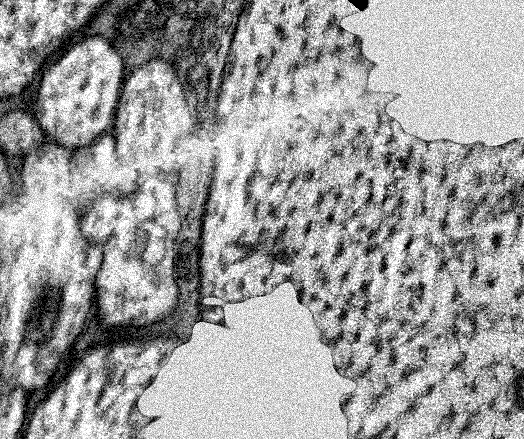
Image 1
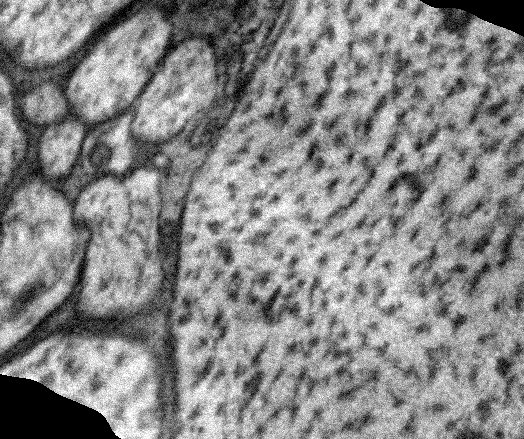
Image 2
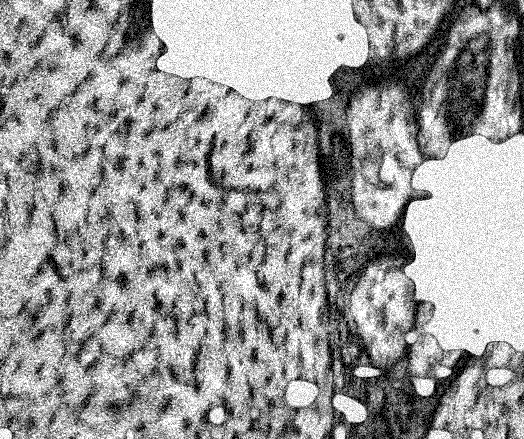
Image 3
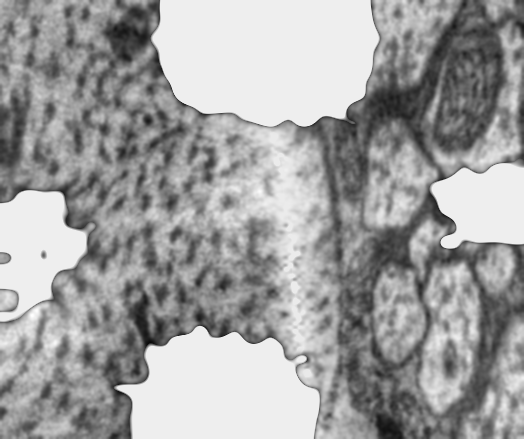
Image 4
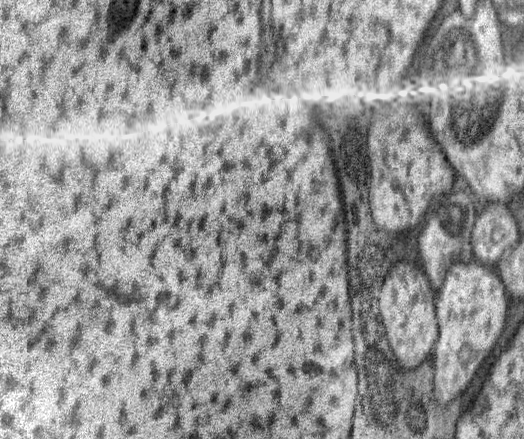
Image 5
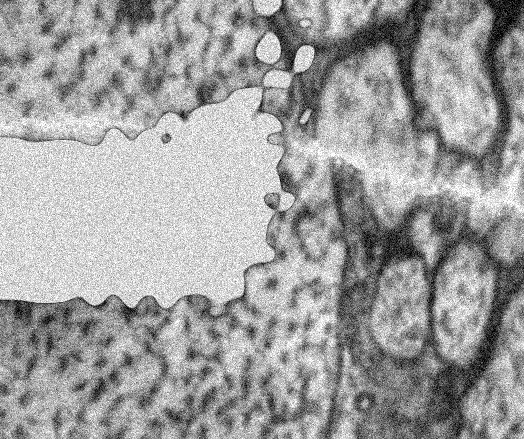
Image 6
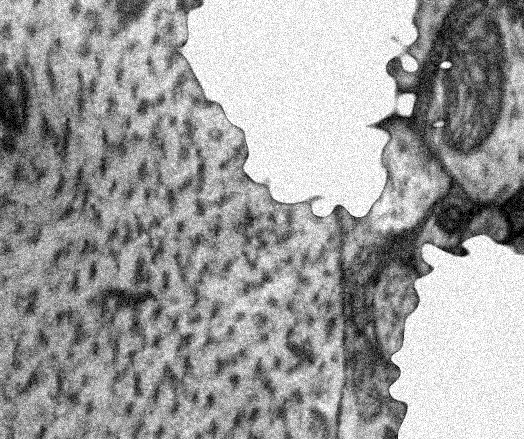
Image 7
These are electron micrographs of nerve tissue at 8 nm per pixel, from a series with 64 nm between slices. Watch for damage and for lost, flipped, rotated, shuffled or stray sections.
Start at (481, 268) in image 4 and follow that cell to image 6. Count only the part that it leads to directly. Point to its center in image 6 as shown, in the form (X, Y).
(510, 242)

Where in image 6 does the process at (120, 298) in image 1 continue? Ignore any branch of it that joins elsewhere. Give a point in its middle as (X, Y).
(363, 115)

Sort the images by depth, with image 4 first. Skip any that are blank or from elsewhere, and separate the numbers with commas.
4, 7, 5, 3, 1, 2, 6

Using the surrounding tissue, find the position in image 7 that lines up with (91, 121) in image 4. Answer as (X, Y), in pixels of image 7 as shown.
(95, 102)

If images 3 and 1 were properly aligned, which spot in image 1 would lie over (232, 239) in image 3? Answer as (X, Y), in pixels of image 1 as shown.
(304, 201)

